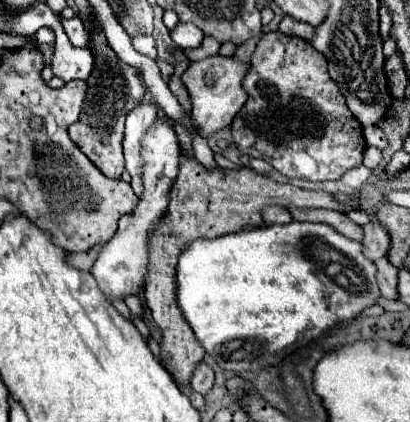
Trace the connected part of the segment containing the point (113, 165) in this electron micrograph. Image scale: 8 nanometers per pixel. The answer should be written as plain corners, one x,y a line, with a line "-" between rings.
96,24
96,34
90,40
90,50
96,58
96,68
88,78
88,96
80,114
80,120
68,128
72,142
88,156
88,160
108,178
120,178
124,172
124,156
122,156
122,136
124,136
124,120
126,114
136,108
140,96
144,94
144,86
138,80
136,68
122,64
116,54
106,44
106,38

